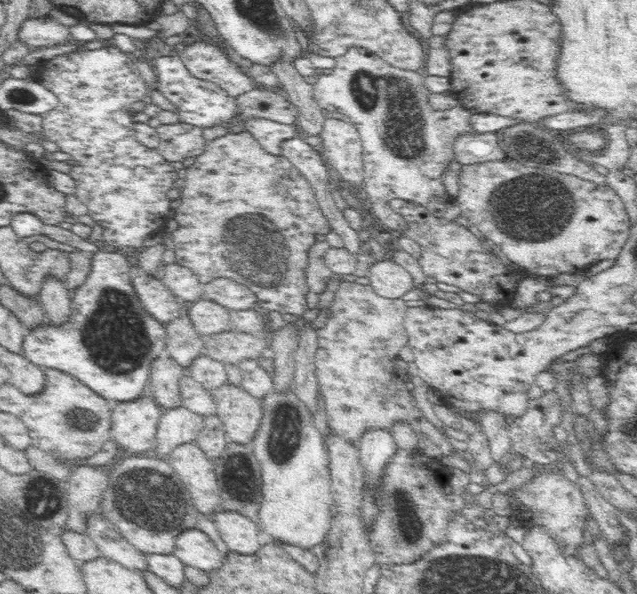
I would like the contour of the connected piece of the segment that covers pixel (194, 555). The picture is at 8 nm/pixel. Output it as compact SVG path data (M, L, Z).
M199 528L185 529L176 536L173 554L187 566L199 568L205 572L214 571L222 566L223 554L206 533Z

